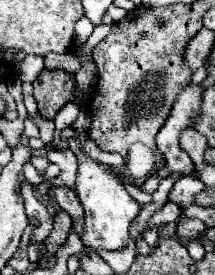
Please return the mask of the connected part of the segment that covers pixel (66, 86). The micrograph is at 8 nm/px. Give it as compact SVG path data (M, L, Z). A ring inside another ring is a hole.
M43 69L39 73L39 77L33 81L33 95L37 99L37 105L39 105L39 113L45 117L45 119L53 119L57 115L57 111L69 103L69 101L75 101L75 77L63 69Z

